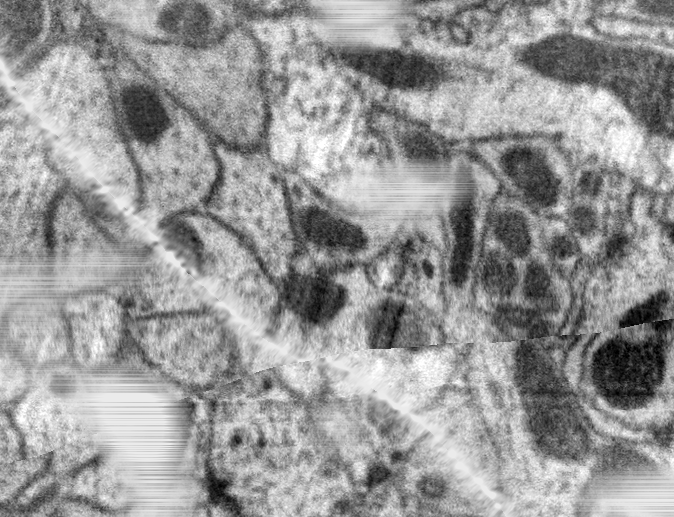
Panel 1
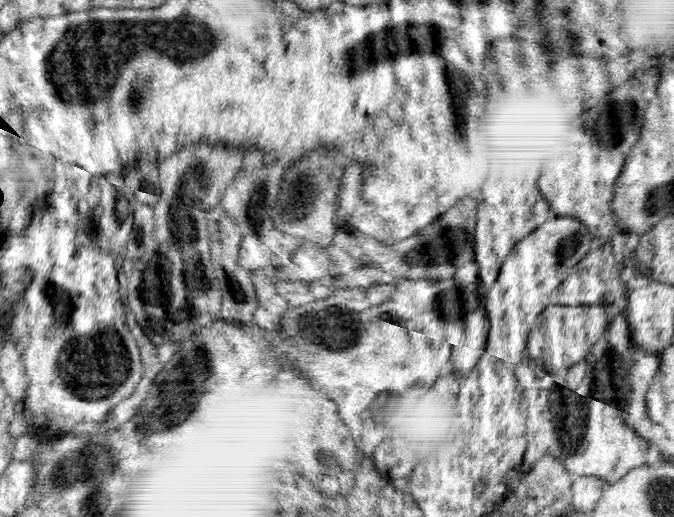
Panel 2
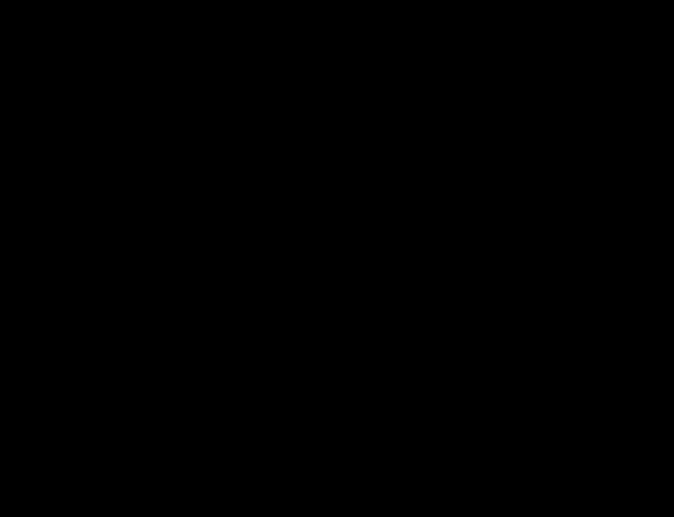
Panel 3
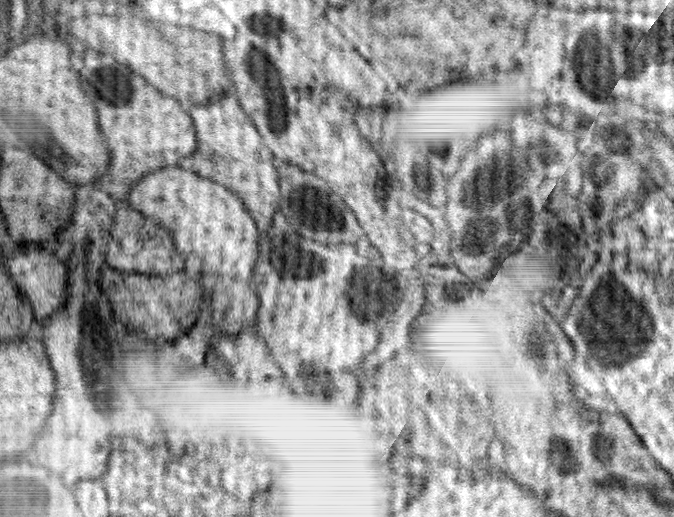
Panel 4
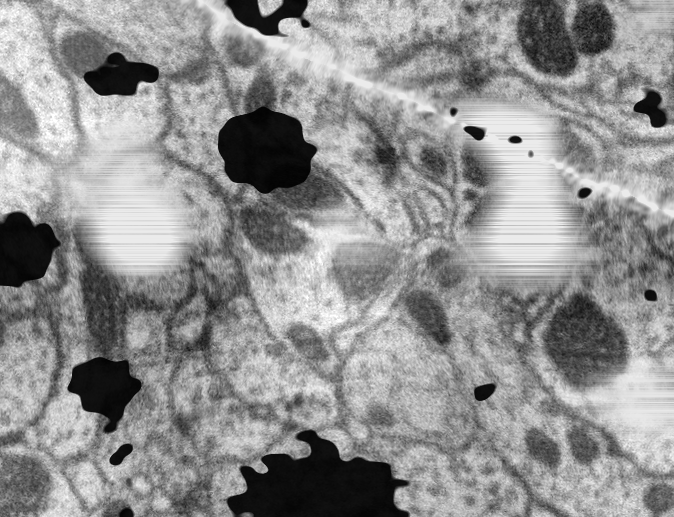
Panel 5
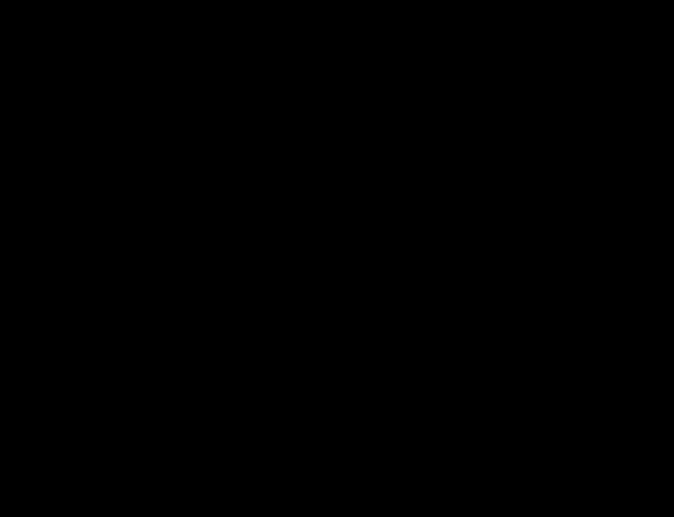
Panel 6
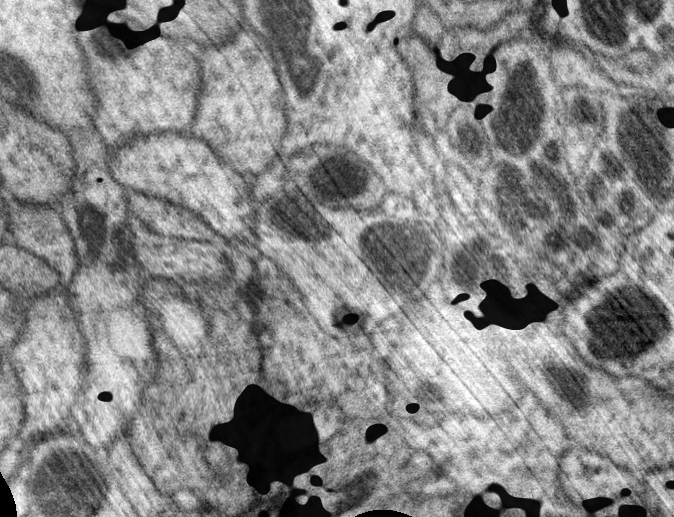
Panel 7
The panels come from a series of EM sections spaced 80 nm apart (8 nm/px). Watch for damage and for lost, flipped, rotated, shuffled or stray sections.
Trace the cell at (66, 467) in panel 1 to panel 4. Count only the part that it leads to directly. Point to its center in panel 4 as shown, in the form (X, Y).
(18, 395)

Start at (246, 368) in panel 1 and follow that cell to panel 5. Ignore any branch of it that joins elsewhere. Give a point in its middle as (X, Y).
(195, 215)

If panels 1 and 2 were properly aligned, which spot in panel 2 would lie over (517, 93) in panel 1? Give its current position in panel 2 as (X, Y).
(230, 86)

